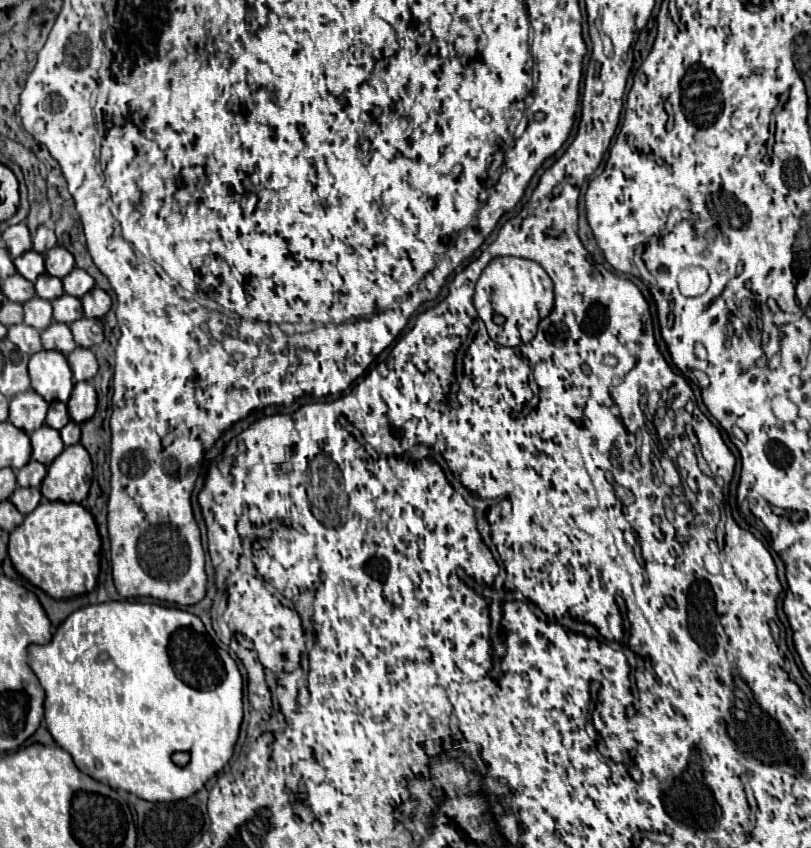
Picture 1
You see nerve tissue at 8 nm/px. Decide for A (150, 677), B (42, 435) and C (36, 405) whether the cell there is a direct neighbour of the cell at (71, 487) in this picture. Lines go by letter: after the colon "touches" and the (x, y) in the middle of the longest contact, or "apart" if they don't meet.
A: apart
B: touches (56, 456)
C: apart

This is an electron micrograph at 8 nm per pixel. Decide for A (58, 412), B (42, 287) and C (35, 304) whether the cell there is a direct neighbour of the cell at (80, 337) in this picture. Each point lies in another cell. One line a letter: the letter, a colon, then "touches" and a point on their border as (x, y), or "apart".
A: apart
B: apart
C: apart

